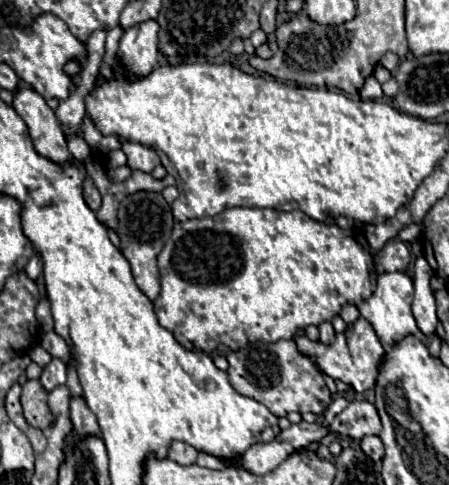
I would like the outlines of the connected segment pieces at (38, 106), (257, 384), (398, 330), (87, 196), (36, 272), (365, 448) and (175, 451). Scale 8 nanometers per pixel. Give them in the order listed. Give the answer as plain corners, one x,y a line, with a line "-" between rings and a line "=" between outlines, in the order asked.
32,88
16,90
12,108
26,122
38,154
56,164
72,162
72,154
68,152
68,144
56,122
56,116
38,92
34,92
=
278,340
272,344
258,342
248,348
230,352
226,358
230,362
228,378
232,388
264,404
278,418
286,416
288,412
300,412
300,414
312,412
320,416
332,402
322,372
318,370
312,358
298,352
294,340
=
382,272
376,278
376,290
370,296
370,300
364,300
362,304
358,304
360,316
364,316
372,324
372,328
376,330
384,346
392,346
404,336
420,332
412,316
412,310
410,310
412,296
414,296
414,282
408,272
=
90,174
86,176
82,188
84,188
84,200
86,200
86,204
96,212
96,210
100,208
100,192
98,192
98,188
92,184
92,176
90,176
=
34,256
34,258
26,264
24,272
26,272
26,276
28,276
28,278
36,280
36,278
40,276
40,272
42,272
42,260
40,260
40,256
=
364,436
362,442
360,442
360,448
374,462
382,460
382,456
384,456
384,446
382,446
382,442
380,442
378,436
=
172,442
170,450
168,450
168,458
178,462
178,464
194,464
196,462
198,452
186,444
186,442

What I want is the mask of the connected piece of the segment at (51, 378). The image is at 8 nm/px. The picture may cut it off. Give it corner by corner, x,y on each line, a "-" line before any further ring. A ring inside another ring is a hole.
52,358
52,362
42,370
40,382
48,392
56,386
62,386
66,382
66,364
60,358

